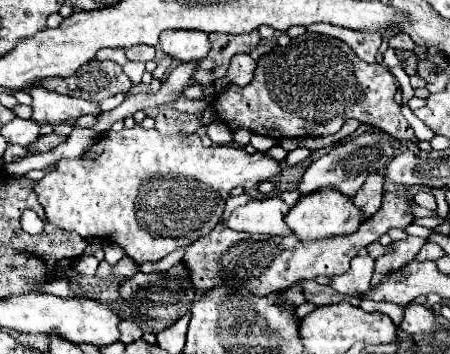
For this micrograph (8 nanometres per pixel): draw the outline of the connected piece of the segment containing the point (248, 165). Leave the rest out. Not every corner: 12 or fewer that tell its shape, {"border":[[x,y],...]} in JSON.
{"border":[[106,132],[34,188],[138,264],[206,236],[266,152]]}

